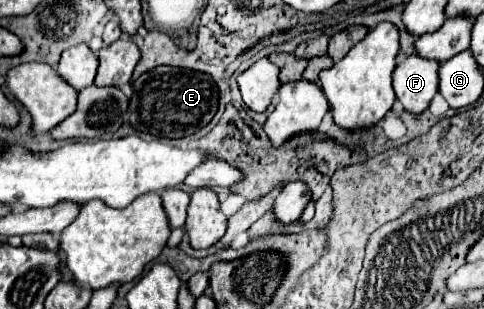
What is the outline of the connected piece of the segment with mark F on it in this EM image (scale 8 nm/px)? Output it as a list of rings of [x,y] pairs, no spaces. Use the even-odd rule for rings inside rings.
[[[407,56],[393,72],[393,90],[403,108],[415,116],[423,114],[439,88],[439,64],[419,56]]]

